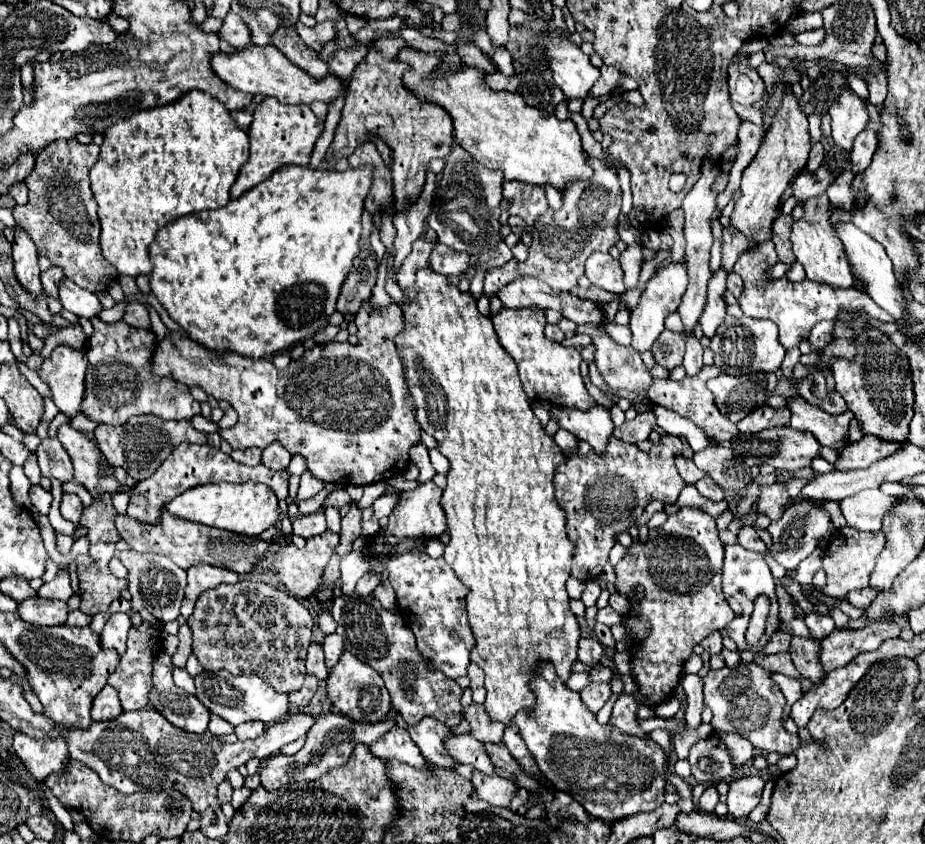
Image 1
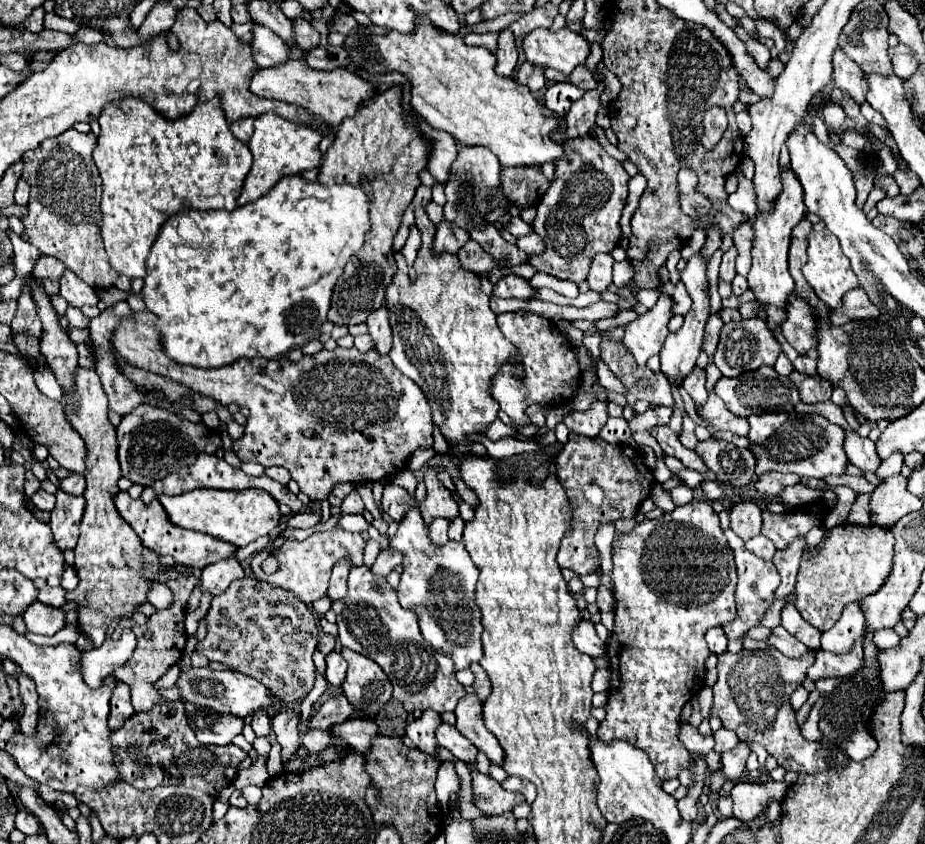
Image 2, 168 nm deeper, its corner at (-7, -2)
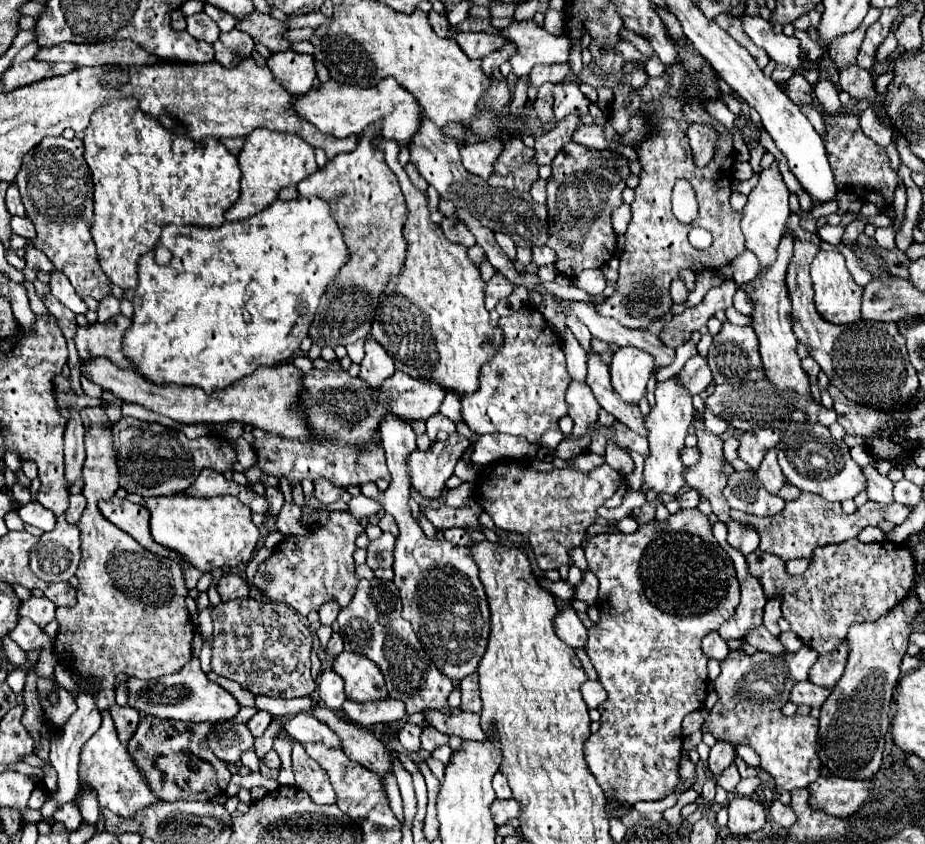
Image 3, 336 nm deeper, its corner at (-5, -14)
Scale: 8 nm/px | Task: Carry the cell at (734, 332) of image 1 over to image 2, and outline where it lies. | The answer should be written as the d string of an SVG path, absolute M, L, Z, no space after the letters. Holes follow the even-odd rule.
M761 317L755 319L743 319L743 321L731 321L723 327L721 339L717 345L717 351L713 355L713 363L721 369L725 377L737 377L747 371L755 371L763 365L775 365L777 357L781 355L781 345L767 327L767 323Z

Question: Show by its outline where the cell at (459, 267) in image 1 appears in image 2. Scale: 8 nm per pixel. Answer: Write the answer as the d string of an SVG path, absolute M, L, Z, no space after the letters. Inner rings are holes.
M467 241L467 243L459 249L457 257L459 257L461 267L463 267L465 271L471 271L471 273L485 273L485 271L497 267L497 263L493 261L493 257L487 255L477 241Z

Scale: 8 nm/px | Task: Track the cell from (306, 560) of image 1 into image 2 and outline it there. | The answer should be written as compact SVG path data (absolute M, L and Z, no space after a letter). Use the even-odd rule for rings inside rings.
M333 527L329 531L321 531L321 533L315 533L311 537L307 537L305 541L297 543L297 541L285 541L275 553L273 557L279 561L279 569L275 573L265 573L261 569L263 561L271 555L269 551L263 551L263 553L257 553L255 559L251 561L251 567L253 567L253 573L259 581L267 581L271 583L273 587L283 587L287 591L291 591L293 595L297 595L303 603L313 603L321 597L327 595L327 587L329 587L329 577L331 577L331 567L333 563L337 563L341 557L351 557L353 565L359 565L363 563L363 549L365 549L365 541L359 533L349 533L349 531L343 531L339 527Z

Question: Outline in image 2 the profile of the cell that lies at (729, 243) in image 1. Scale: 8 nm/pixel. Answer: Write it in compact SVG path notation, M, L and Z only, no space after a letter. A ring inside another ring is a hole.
M735 245L723 253L723 261L721 261L721 273L719 277L723 277L725 281L731 281L735 277L735 257L737 257L737 249Z

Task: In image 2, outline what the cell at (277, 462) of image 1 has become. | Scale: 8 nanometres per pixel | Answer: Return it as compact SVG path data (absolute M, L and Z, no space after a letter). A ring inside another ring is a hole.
M267 467L267 469L265 469L265 475L269 475L271 479L275 479L275 481L279 481L279 483L283 483L283 485L287 485L287 481L291 479L291 477L289 477L289 471L283 469L283 467Z

